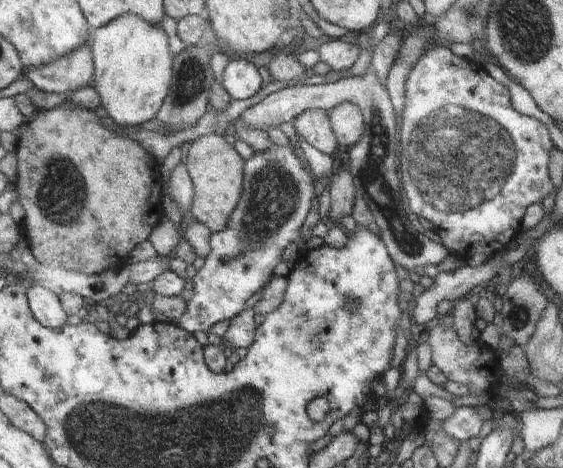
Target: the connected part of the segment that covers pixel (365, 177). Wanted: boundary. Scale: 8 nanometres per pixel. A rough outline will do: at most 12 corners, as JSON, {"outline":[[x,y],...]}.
{"outline":[[360,76],[271,93],[240,115],[266,133],[303,111],[360,107],[365,133],[346,162],[396,265],[449,251],[408,220],[387,85]]}

